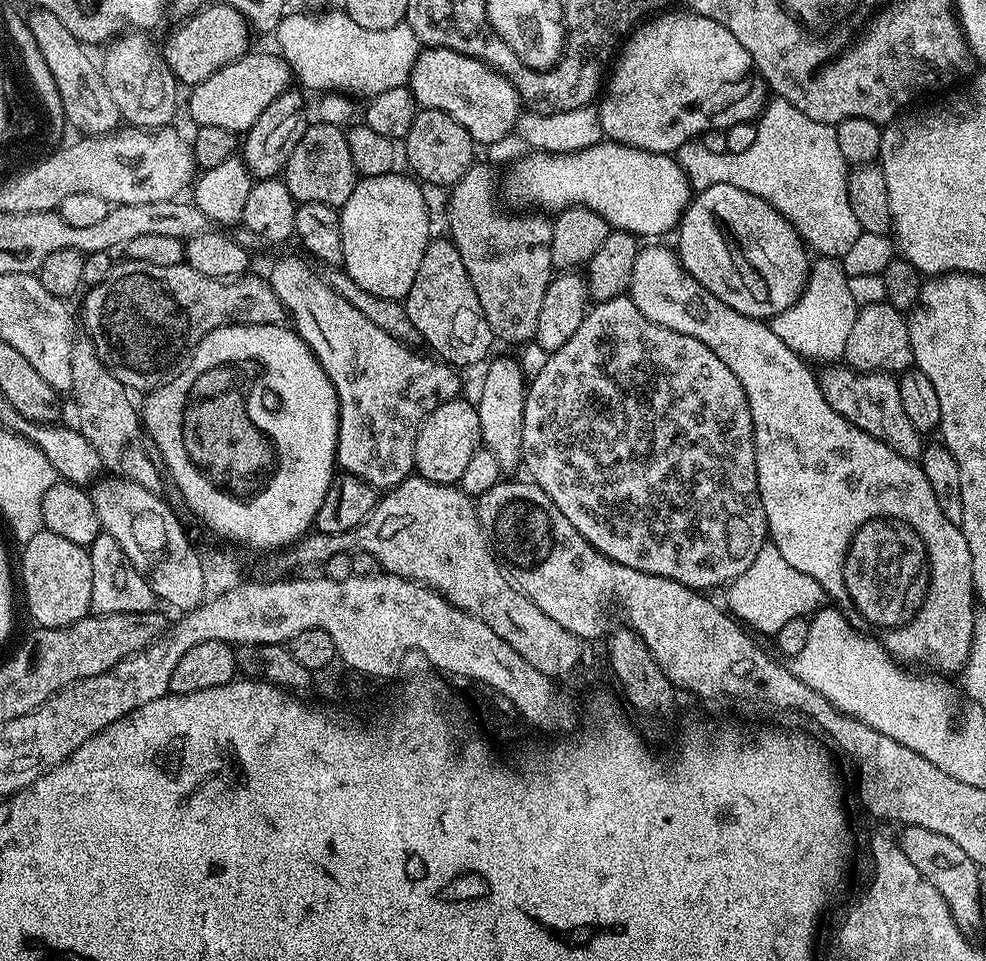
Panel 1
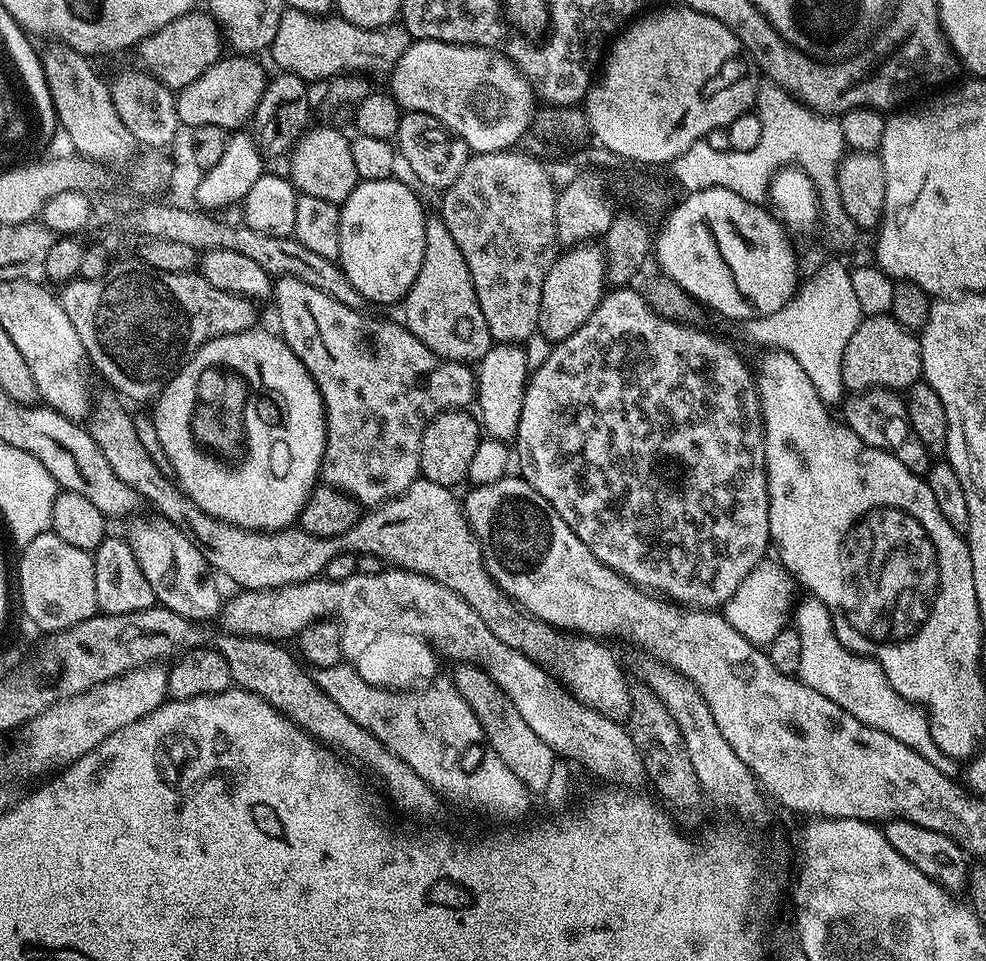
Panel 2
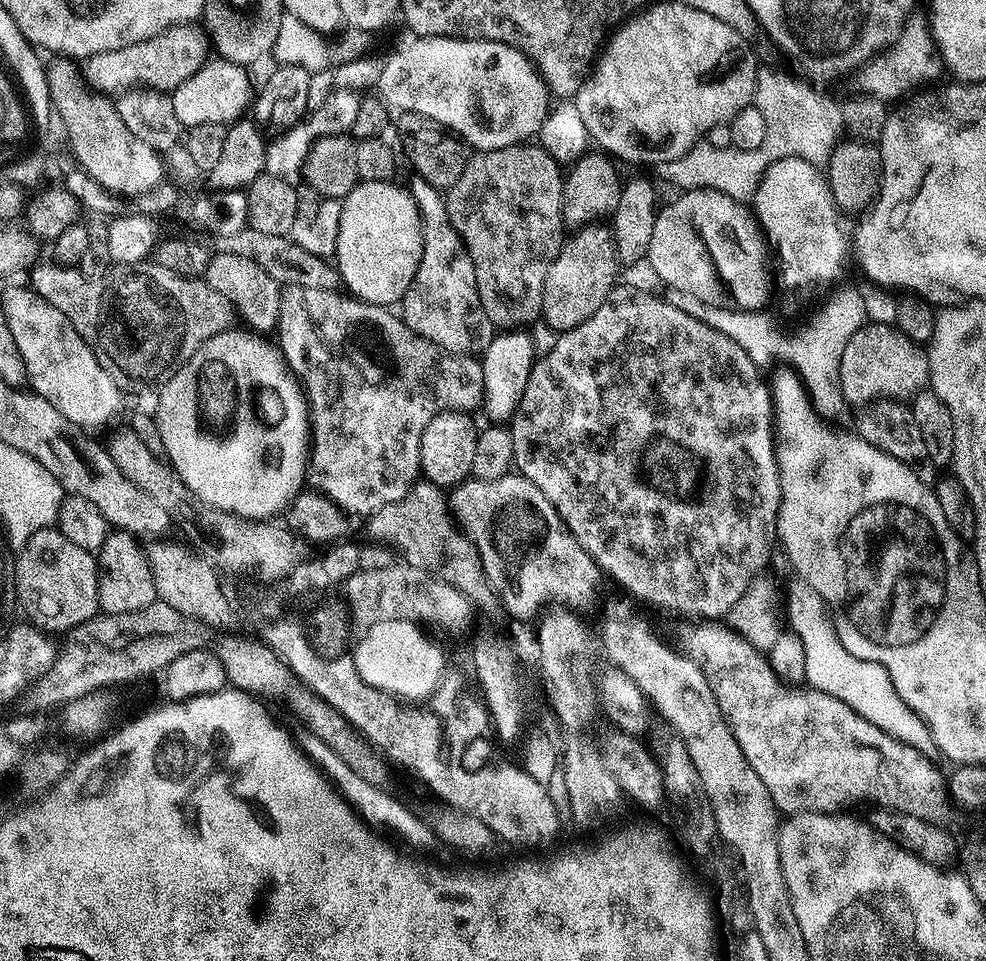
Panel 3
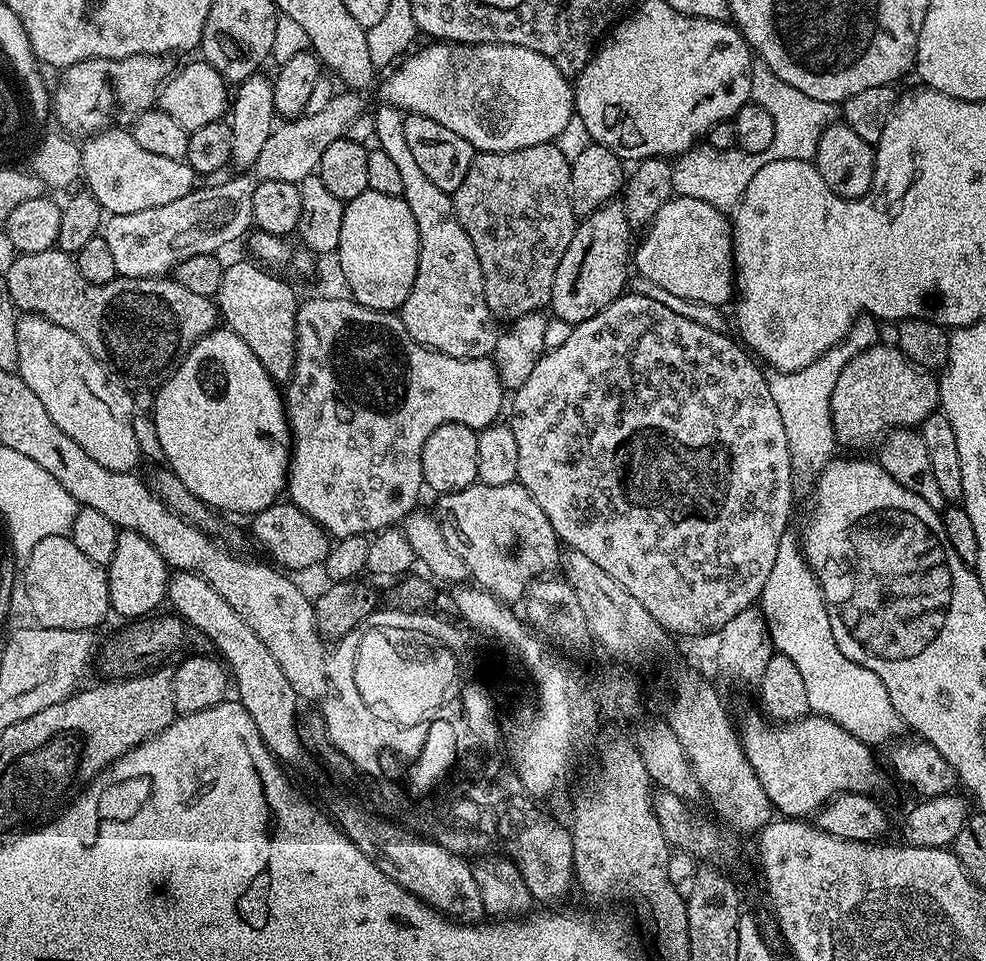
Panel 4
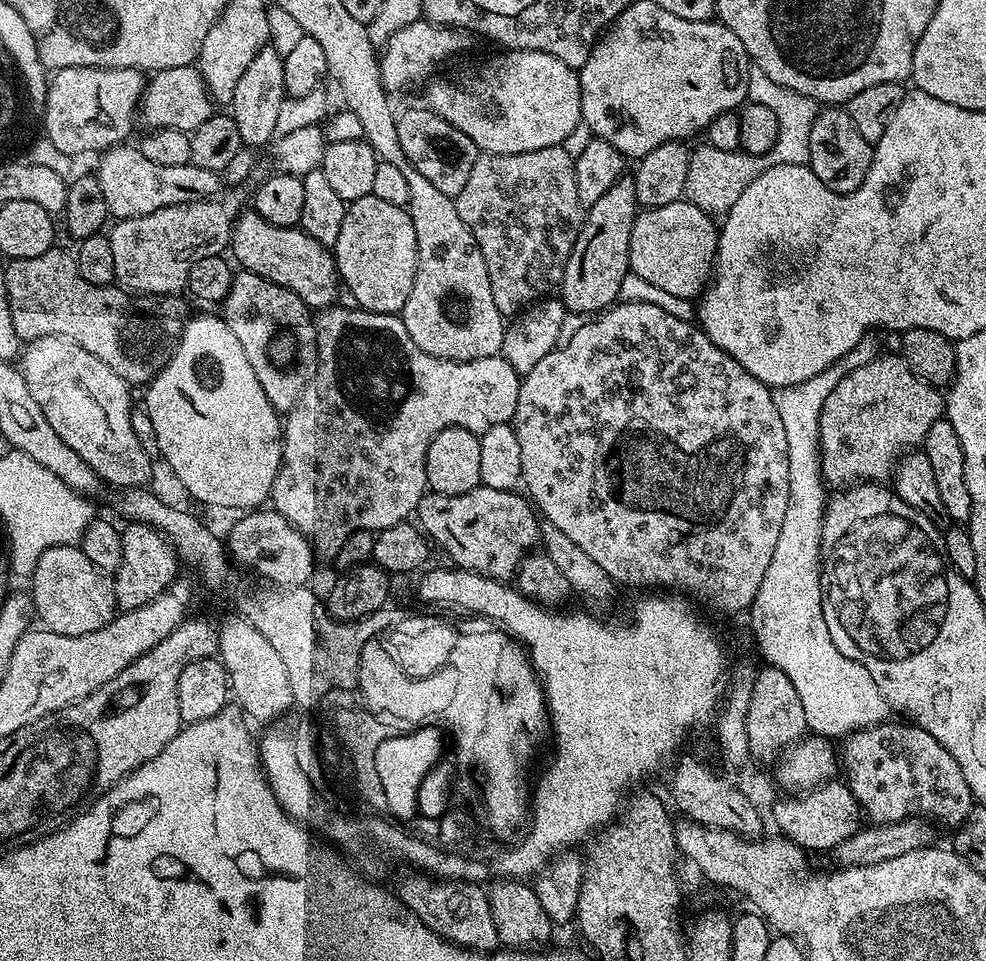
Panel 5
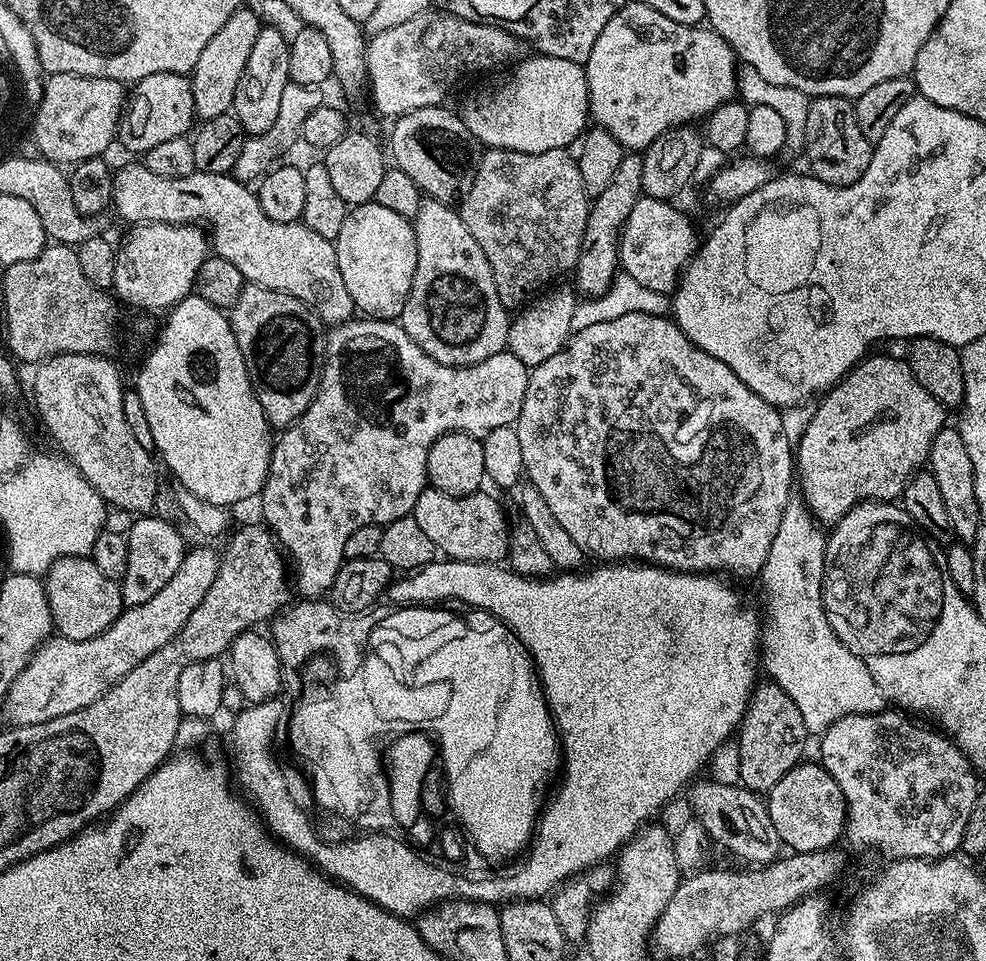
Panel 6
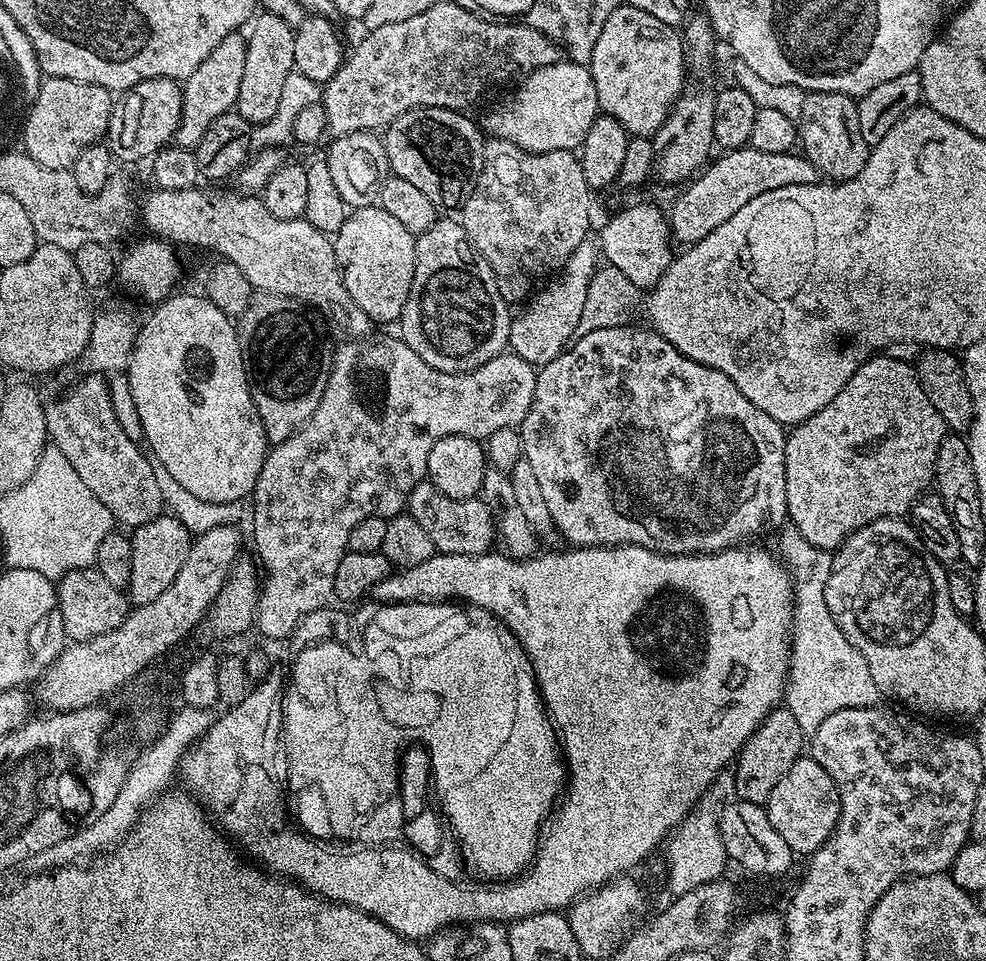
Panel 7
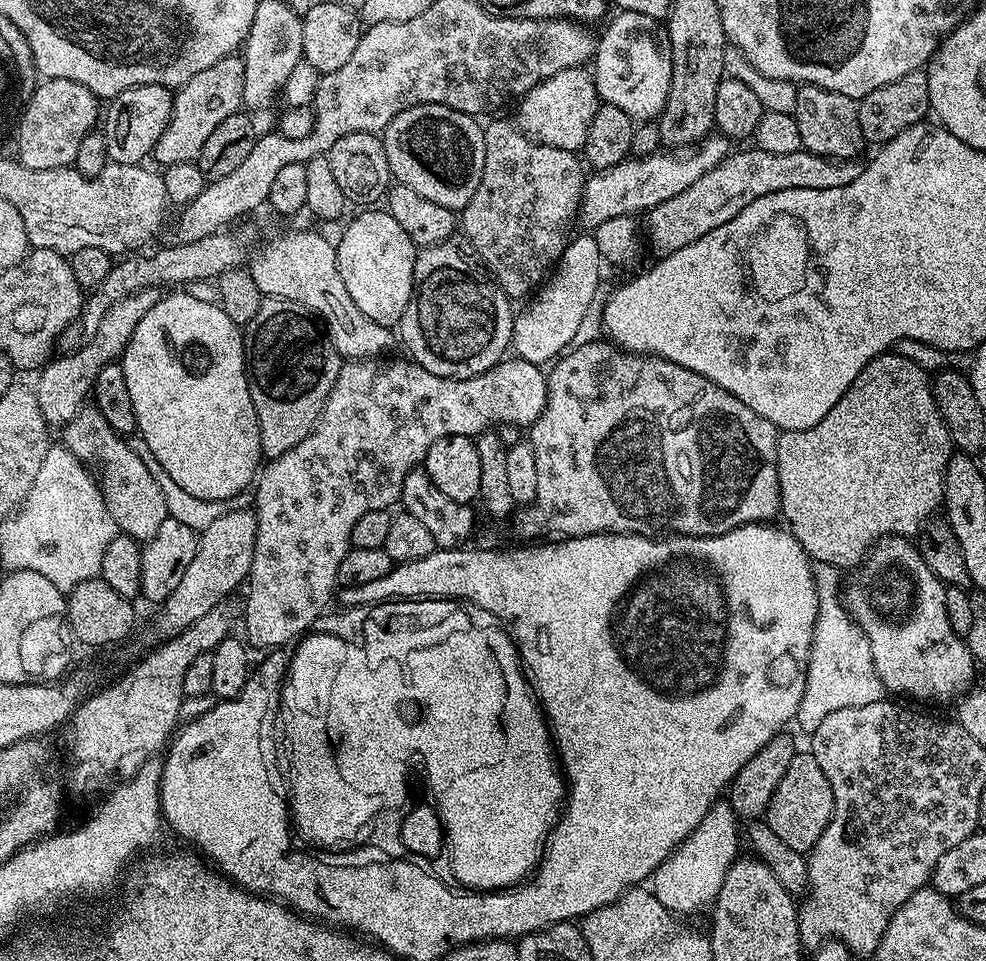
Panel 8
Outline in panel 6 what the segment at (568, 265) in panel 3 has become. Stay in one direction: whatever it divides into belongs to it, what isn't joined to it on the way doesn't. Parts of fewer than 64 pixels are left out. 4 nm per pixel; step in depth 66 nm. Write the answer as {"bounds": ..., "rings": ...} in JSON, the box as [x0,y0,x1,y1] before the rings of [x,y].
{"bounds":[574,155,644,297],"rings":[[[624,155],[622,163],[618,165],[618,174],[614,174],[610,186],[606,186],[606,190],[602,190],[602,194],[598,194],[591,201],[586,230],[580,247],[580,256],[576,260],[574,269],[575,291],[585,297],[602,295],[618,273],[620,268],[620,233],[624,231],[626,218],[630,218],[630,210],[634,210],[634,206],[644,195],[643,162],[643,155]]]}

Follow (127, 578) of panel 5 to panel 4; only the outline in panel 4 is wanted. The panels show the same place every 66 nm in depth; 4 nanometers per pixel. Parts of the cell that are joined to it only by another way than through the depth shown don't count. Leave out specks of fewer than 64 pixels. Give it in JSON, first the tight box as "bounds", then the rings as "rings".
{"bounds":[106,530,170,622],"rings":[[[121,530],[118,534],[118,550],[114,550],[114,558],[106,565],[108,573],[108,589],[110,590],[110,609],[120,616],[125,616],[125,621],[136,622],[141,618],[148,618],[157,611],[160,603],[165,603],[168,595],[168,586],[170,579],[170,569],[168,564],[158,554],[158,550],[142,534],[134,530]]]}

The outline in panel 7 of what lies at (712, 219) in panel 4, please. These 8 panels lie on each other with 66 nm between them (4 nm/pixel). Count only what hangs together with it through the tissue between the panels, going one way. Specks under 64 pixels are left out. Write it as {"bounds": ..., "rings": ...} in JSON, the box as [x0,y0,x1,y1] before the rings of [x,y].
{"bounds":[598,204,674,290],"rings":[[[632,204],[614,213],[600,232],[598,247],[603,259],[622,270],[634,286],[650,290],[674,259],[674,241],[665,209],[660,209],[656,204]]]}

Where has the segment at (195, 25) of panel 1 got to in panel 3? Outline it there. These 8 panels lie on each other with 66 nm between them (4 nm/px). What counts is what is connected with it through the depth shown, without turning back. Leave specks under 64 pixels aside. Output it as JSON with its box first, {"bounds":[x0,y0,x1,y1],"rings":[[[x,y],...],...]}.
{"bounds":[82,25,210,94],"rings":[[[177,25],[152,40],[134,42],[134,46],[122,46],[122,50],[106,50],[87,57],[82,64],[82,77],[93,93],[128,94],[133,90],[151,90],[171,94],[209,59],[210,41],[203,27]]]}

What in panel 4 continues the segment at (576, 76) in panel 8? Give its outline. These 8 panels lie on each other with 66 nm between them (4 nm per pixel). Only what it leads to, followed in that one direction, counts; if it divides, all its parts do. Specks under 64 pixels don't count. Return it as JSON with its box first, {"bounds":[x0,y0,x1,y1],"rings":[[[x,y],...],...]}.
{"bounds":[382,42,575,152],"rings":[[[434,42],[430,46],[418,51],[416,54],[407,55],[388,75],[390,75],[382,86],[383,100],[387,105],[400,109],[405,113],[426,116],[448,130],[454,131],[459,137],[466,138],[472,148],[479,152],[502,152],[510,150],[526,149],[529,146],[542,145],[555,141],[569,120],[575,113],[575,89],[569,80],[562,74],[554,62],[546,55],[534,50],[522,48],[516,45],[504,44],[453,44],[451,42]]]}

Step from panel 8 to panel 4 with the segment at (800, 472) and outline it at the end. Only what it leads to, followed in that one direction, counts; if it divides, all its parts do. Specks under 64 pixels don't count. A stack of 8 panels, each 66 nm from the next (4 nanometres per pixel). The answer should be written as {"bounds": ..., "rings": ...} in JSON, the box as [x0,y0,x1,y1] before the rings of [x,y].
{"bounds":[830,342,940,448],"rings":[[[877,342],[865,352],[852,356],[850,362],[838,374],[838,386],[834,386],[834,394],[830,398],[832,411],[832,429],[836,435],[836,443],[843,448],[868,448],[877,443],[885,434],[894,428],[912,428],[937,411],[940,402],[940,381],[927,368],[920,368],[913,360],[907,360],[899,347],[891,343]]]}

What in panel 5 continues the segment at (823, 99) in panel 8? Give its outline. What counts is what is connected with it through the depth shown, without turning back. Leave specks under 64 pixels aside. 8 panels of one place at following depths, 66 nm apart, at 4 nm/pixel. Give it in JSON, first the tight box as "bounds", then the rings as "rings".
{"bounds":[808,106,873,192],"rings":[[[824,106],[810,128],[808,167],[831,192],[853,192],[862,186],[870,170],[873,144],[866,142],[850,118],[847,107]]]}

